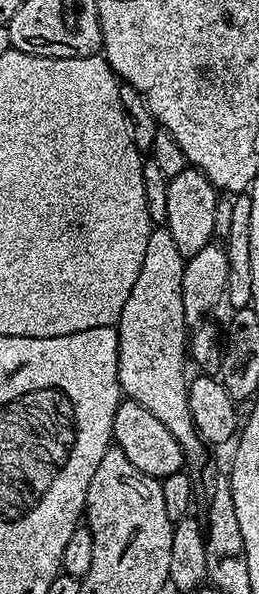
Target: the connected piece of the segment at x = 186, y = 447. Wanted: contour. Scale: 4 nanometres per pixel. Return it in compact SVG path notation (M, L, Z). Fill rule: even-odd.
M165 228L151 229L148 244L144 251L144 264L140 264L140 276L136 276L136 284L132 284L132 292L128 292L128 300L124 300L124 312L120 312L116 329L118 332L118 379L123 395L129 401L141 404L162 421L164 428L176 436L176 444L180 444L184 462L191 471L198 470L206 462L207 443L198 435L196 424L192 420L192 408L188 408L188 327L184 316L184 300L182 299L182 277L186 259L180 248L172 241L172 232Z

